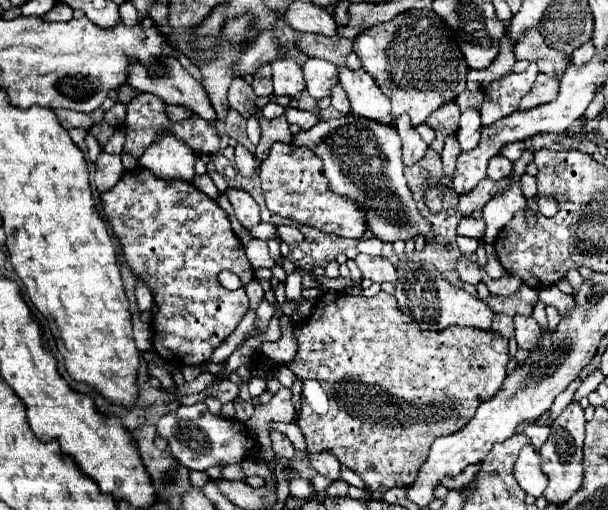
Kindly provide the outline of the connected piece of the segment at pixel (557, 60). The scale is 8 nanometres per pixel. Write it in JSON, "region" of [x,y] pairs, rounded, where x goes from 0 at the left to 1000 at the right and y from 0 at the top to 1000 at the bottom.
{"region":[[[870,59],[870,67],[863,67],[863,75],[857,75],[857,82],[850,82],[847,114],[880,122],[887,129],[887,141],[903,145],[916,157],[923,157],[923,149],[929,145],[929,137],[939,122],[936,106],[900,90],[896,78],[890,75],[887,59]]]}

